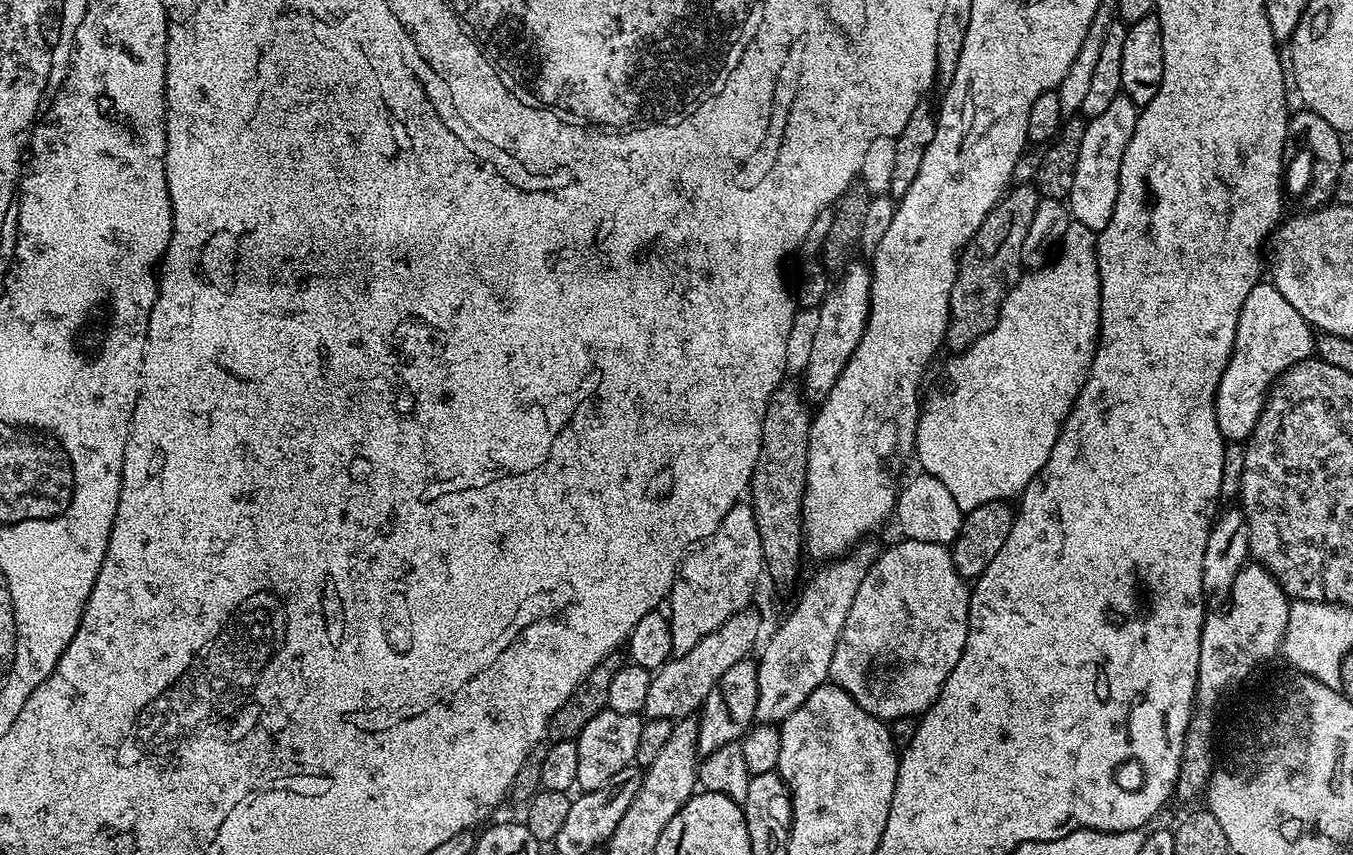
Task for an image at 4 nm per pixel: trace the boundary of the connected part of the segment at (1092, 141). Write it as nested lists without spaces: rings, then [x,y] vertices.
[[[1119,95],[1110,102],[1104,113],[1091,117],[1085,123],[1082,134],[1082,150],[1078,150],[1078,162],[1074,170],[1074,186],[1070,186],[1070,194],[1066,203],[1075,223],[1086,226],[1092,233],[1098,234],[1110,222],[1110,214],[1114,214],[1114,202],[1118,202],[1118,182],[1121,180],[1122,154],[1126,154],[1126,146],[1134,134],[1134,126],[1138,115],[1138,105],[1126,95]]]

